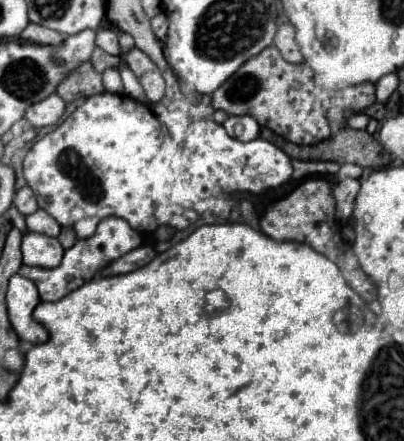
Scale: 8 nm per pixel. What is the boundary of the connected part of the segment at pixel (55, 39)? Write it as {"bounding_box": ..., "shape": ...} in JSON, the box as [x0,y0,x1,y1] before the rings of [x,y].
{"bounding_box":[21,23,65,45],"shape":[[[29,23],[27,29],[21,33],[21,37],[29,39],[29,41],[35,41],[35,43],[43,43],[43,45],[61,45],[65,41],[65,35],[61,35],[57,31],[51,31],[47,27],[35,25],[35,23]]]}

